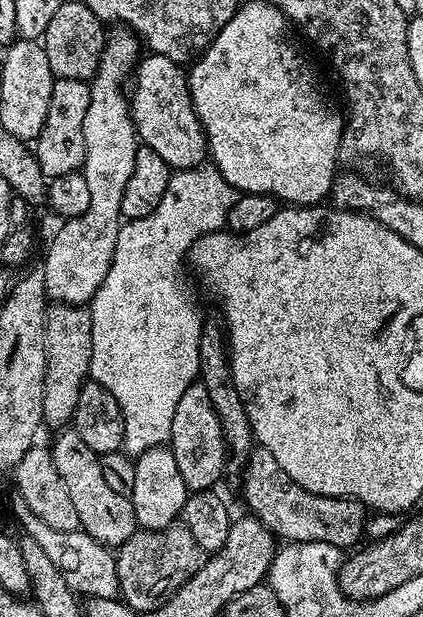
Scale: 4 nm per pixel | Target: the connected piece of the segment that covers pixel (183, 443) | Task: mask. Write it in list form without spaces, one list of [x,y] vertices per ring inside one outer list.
[[[202,383],[190,385],[177,402],[169,447],[173,451],[173,459],[177,459],[177,471],[181,471],[181,479],[185,479],[188,491],[200,493],[202,489],[215,489],[218,486],[218,481],[223,477],[223,468],[226,470],[229,465],[227,444],[221,431],[221,419],[213,411],[209,391]]]

